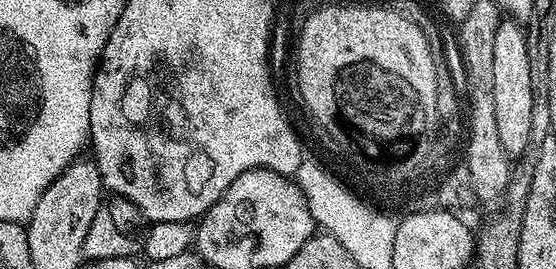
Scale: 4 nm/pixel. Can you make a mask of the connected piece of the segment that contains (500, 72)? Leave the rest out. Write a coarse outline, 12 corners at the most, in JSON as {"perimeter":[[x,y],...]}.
{"perimeter":[[522,25],[495,34],[495,122],[510,158],[530,137],[531,81]]}

